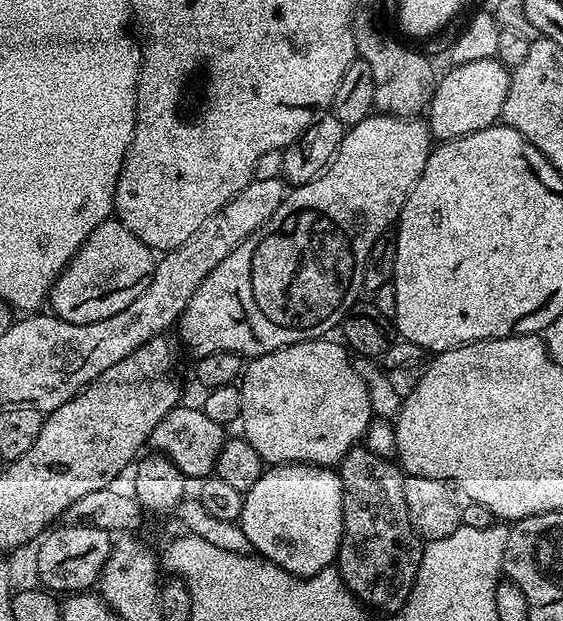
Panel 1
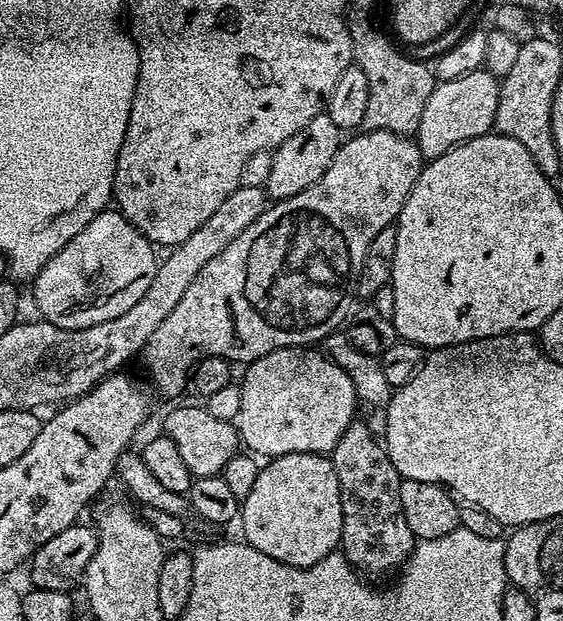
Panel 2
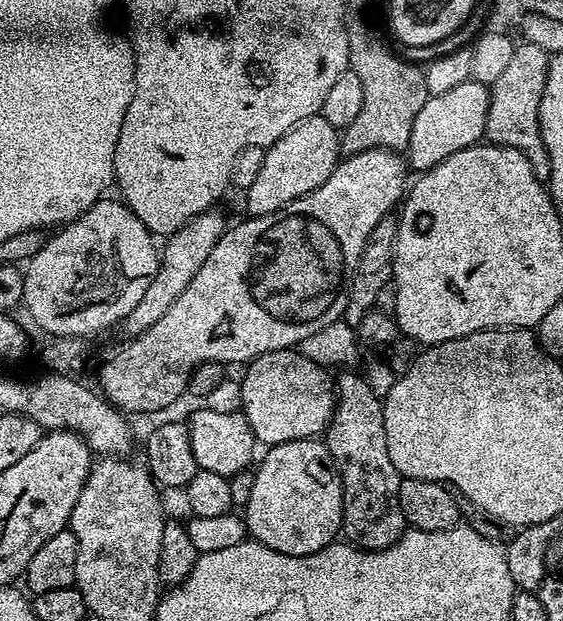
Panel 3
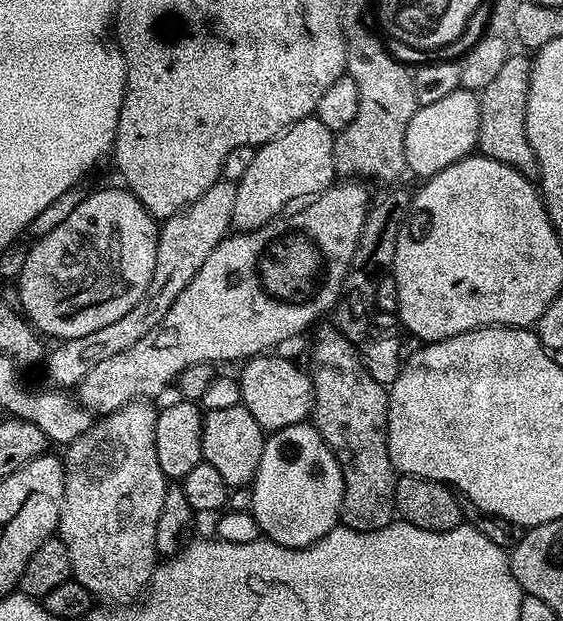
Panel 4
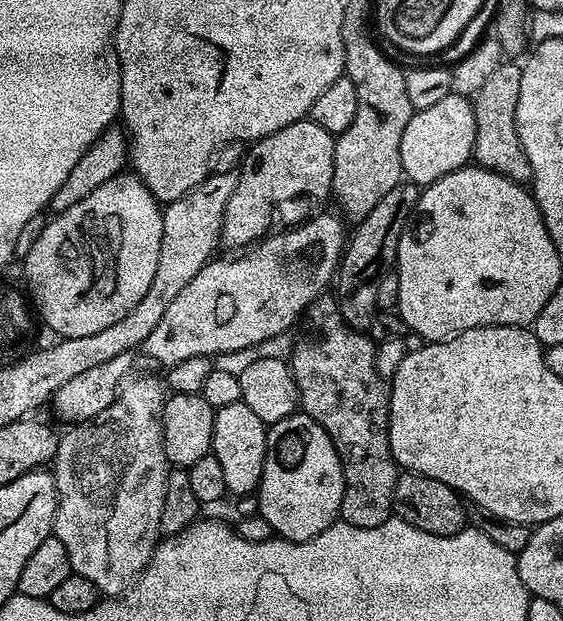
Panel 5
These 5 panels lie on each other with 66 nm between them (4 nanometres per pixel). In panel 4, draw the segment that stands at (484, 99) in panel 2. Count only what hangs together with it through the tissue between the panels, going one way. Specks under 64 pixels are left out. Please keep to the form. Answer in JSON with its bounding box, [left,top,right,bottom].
[406,87,480,178]

